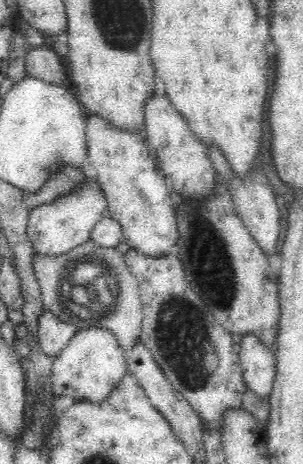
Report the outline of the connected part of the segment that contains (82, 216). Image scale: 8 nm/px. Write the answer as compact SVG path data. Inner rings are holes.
M96 181L82 185L80 190L60 200L33 208L28 212L26 233L34 255L58 256L84 244L88 241L96 220L107 213L106 208L106 198Z

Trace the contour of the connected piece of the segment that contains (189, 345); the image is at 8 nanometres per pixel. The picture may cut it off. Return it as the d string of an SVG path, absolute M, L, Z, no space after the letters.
M132 248L122 254L139 284L144 313L140 341L158 363L160 372L198 413L204 428L220 435L224 417L231 410L242 409L247 391L242 381L240 357L232 333L216 320L201 296L190 288L182 261L176 254L152 258Z

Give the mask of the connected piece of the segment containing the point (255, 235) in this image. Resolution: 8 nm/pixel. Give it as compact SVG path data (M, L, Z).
M211 146L208 151L219 181L228 187L236 214L244 221L249 234L258 243L260 249L264 251L266 258L272 256L276 252L276 242L278 242L278 235L280 234L280 212L267 176L261 174L261 170L256 169L256 172L252 172L248 176L248 182L239 180L218 147Z

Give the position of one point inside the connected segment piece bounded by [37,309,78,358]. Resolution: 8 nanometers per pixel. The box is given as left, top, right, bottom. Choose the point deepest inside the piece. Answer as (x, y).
(54, 334)

